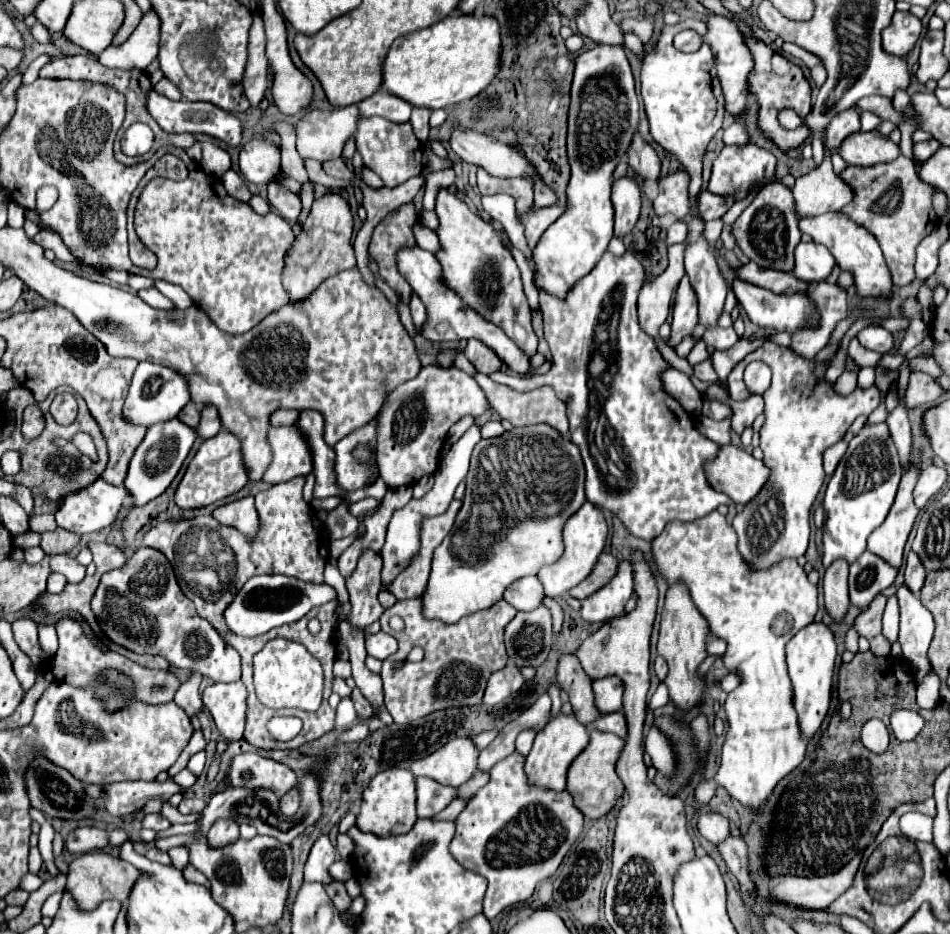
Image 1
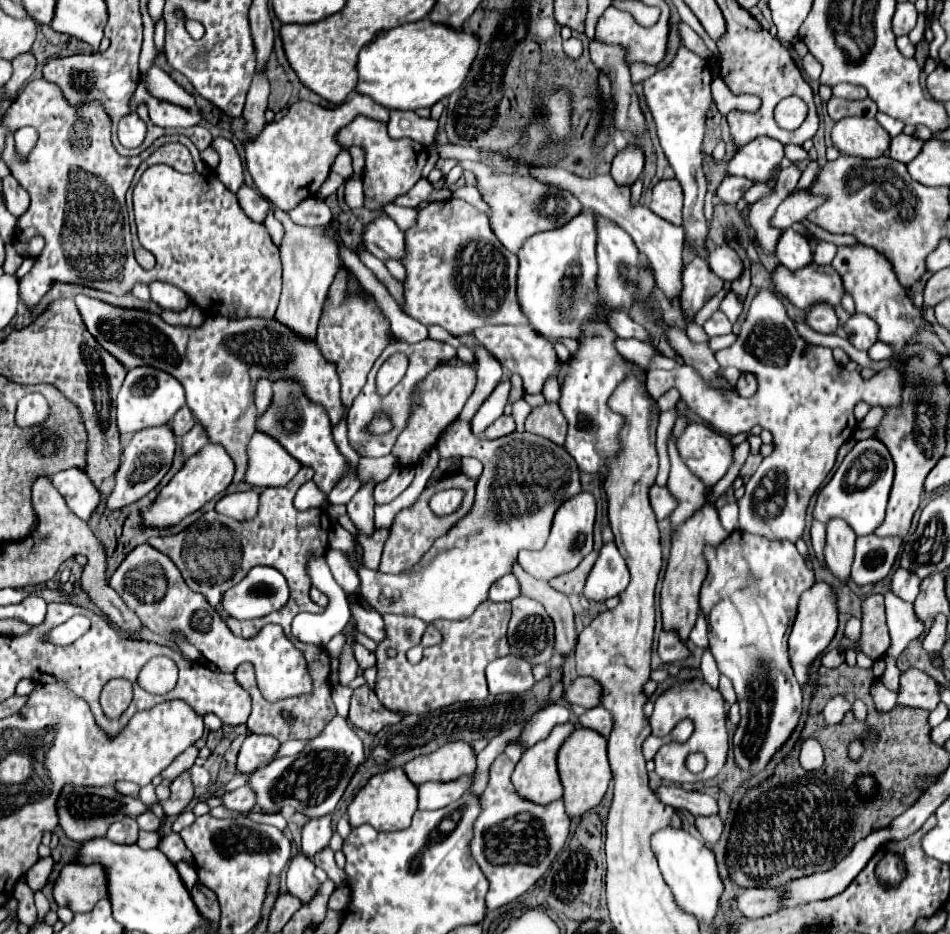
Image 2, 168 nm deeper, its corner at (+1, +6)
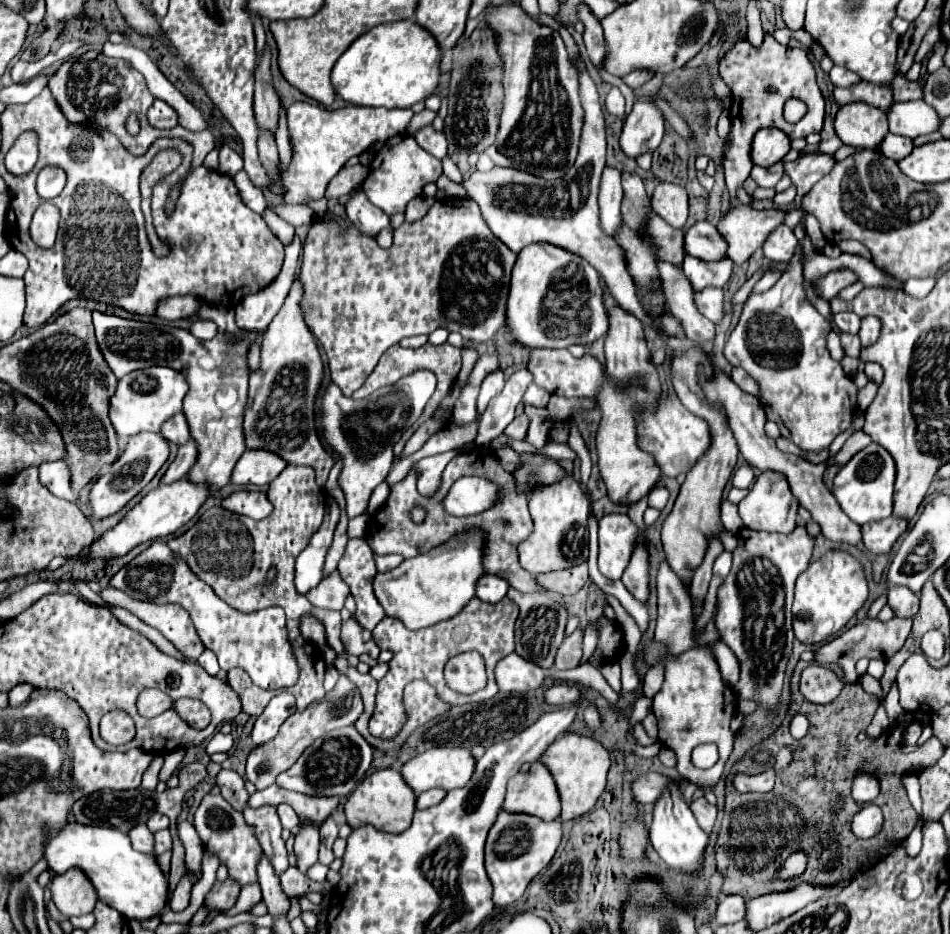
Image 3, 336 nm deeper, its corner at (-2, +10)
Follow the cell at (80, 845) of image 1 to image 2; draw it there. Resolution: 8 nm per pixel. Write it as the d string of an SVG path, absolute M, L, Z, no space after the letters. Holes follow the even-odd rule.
M124 819L124 821L116 821L110 825L106 837L114 843L136 843L138 837L138 823L136 819Z

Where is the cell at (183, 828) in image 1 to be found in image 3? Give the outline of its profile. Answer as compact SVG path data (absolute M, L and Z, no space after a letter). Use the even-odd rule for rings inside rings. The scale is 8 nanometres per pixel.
M279 805L279 817L281 817L281 823L283 823L283 829L293 829L297 823L299 823L299 817L297 813L289 807L289 805Z

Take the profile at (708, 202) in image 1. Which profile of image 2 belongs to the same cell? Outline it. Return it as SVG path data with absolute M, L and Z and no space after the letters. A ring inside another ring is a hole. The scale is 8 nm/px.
M724 177L722 183L716 189L716 197L722 203L732 203L734 205L742 197L742 193L752 185L754 185L754 181L750 181L746 177Z

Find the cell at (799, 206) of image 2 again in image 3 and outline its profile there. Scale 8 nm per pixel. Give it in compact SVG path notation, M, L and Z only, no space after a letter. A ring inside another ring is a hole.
M737 205L723 213L717 223L717 233L729 247L727 257L733 259L735 265L741 265L763 245L767 235L781 225L781 221L781 209L753 209L751 205Z

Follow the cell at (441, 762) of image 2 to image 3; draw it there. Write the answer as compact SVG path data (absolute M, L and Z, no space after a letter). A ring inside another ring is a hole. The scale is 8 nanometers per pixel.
M435 747L401 767L405 783L415 795L433 787L451 791L465 787L475 769L475 759L465 747Z

